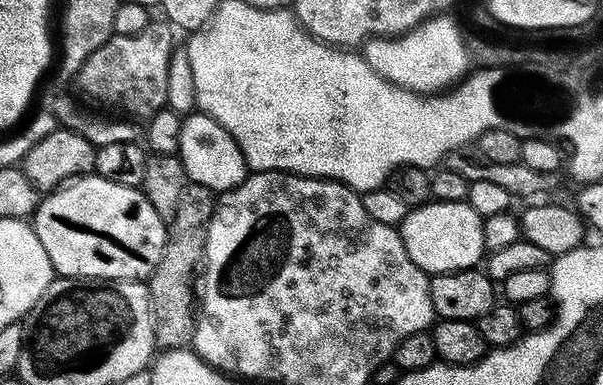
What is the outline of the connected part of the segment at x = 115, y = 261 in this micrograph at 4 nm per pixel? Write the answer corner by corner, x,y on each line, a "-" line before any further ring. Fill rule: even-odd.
90,173
66,182
55,191
50,191
37,204
31,216
31,226
36,231
54,272
70,279
136,279
148,280
159,265
165,248
166,220
155,213
151,201
140,187
115,185
107,177

